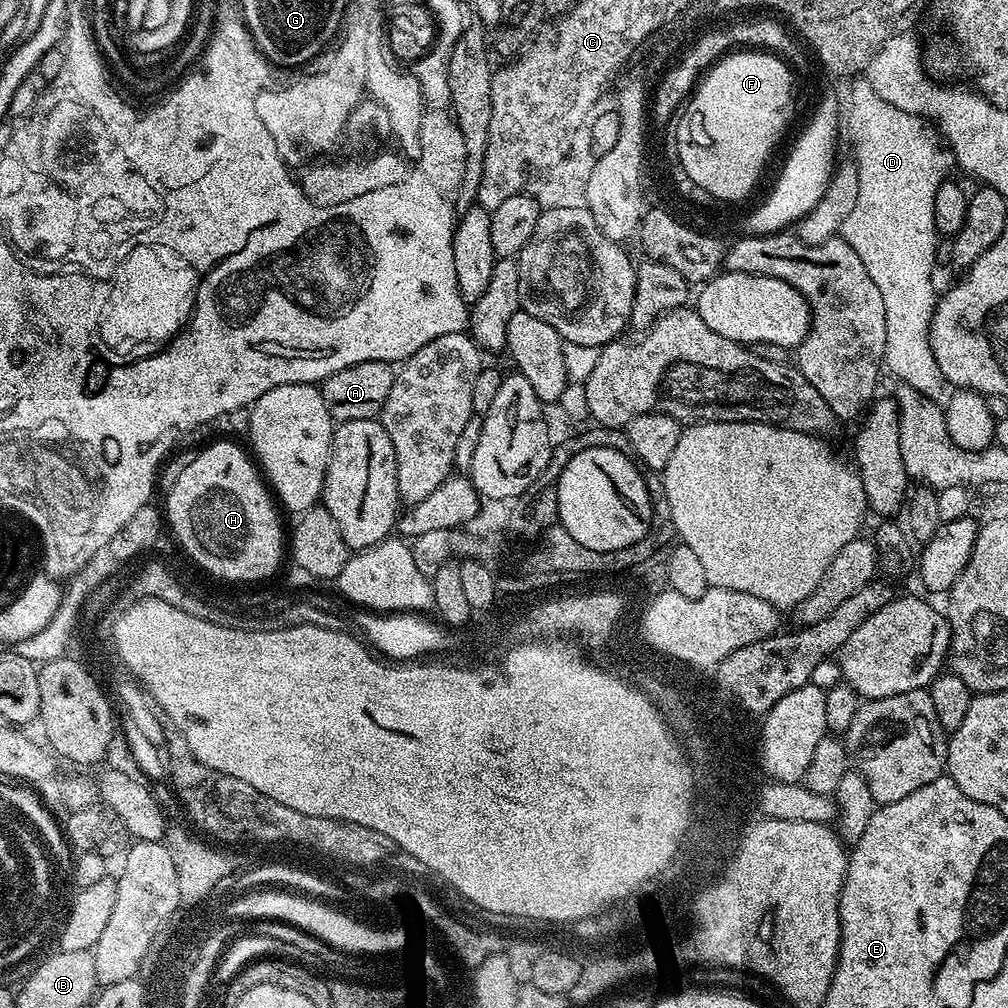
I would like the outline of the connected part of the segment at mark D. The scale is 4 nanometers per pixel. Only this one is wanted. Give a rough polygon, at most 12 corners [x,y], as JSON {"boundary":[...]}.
{"boundary":[[853,79],[839,235],[886,306],[885,365],[940,398],[934,194],[952,149]]}

